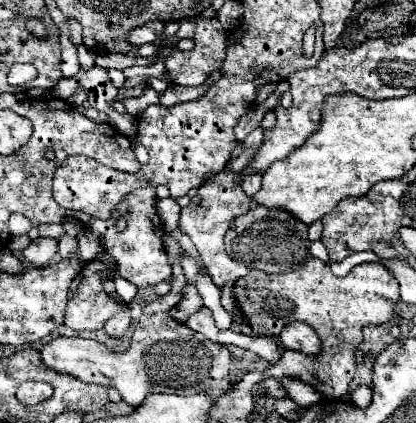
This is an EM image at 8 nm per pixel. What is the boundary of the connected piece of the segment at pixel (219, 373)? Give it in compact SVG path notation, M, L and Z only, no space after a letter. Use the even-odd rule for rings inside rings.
M167 313L141 315L133 331L133 347L125 353L115 353L91 339L57 337L41 349L41 357L55 371L73 375L85 383L115 387L131 407L139 407L149 393L193 395L205 391L211 399L217 399L229 389L229 349L171 321Z

